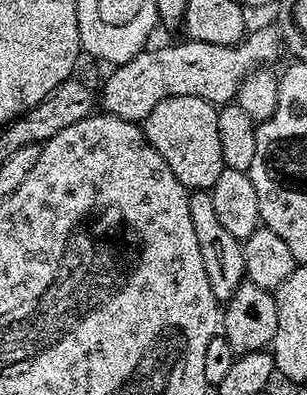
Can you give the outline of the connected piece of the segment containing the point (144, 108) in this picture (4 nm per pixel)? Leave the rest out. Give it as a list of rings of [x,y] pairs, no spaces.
[[[275,28],[256,29],[247,34],[238,47],[230,45],[215,45],[214,43],[202,43],[201,41],[181,40],[181,45],[164,45],[161,49],[145,48],[143,53],[134,55],[124,65],[117,65],[111,70],[112,74],[104,81],[104,90],[99,90],[98,101],[103,112],[109,113],[112,117],[126,119],[142,123],[167,97],[178,95],[194,95],[206,99],[210,104],[217,107],[235,102],[236,91],[240,88],[240,82],[257,67],[267,66],[276,56],[281,56],[282,46],[280,34]]]

